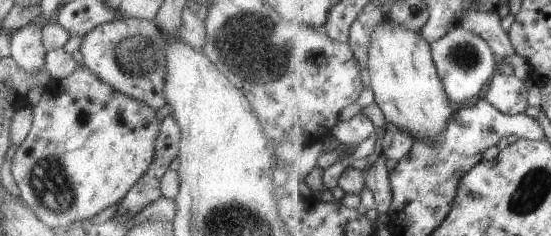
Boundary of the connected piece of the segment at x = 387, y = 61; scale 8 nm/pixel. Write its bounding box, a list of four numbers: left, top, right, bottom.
[369,19,457,141]

